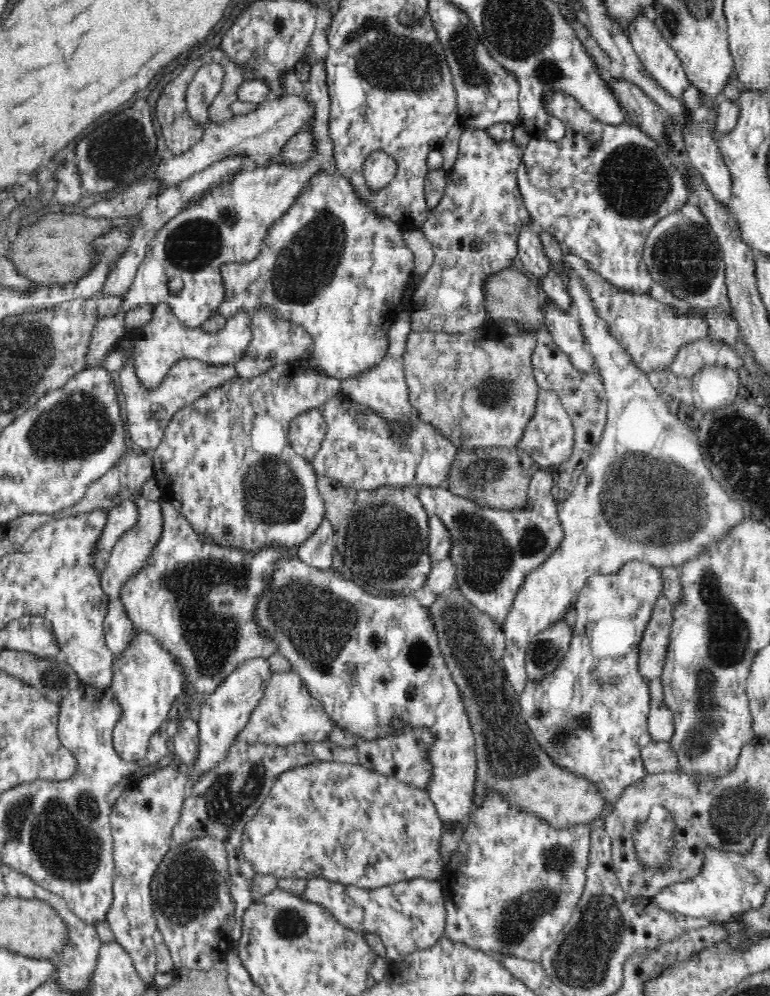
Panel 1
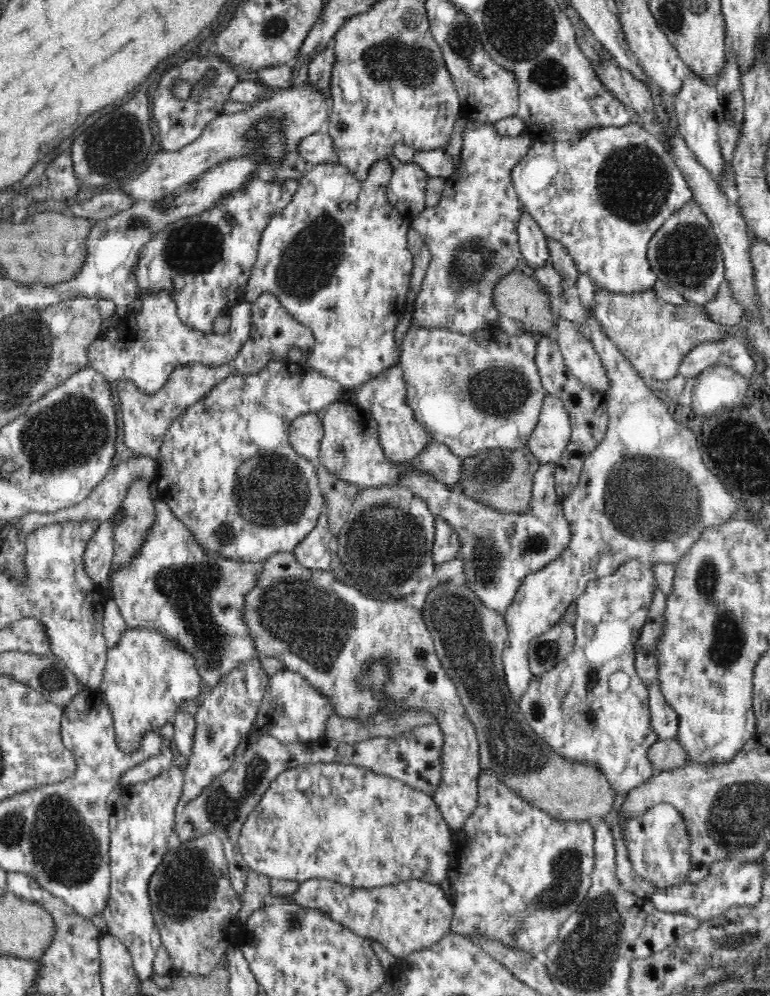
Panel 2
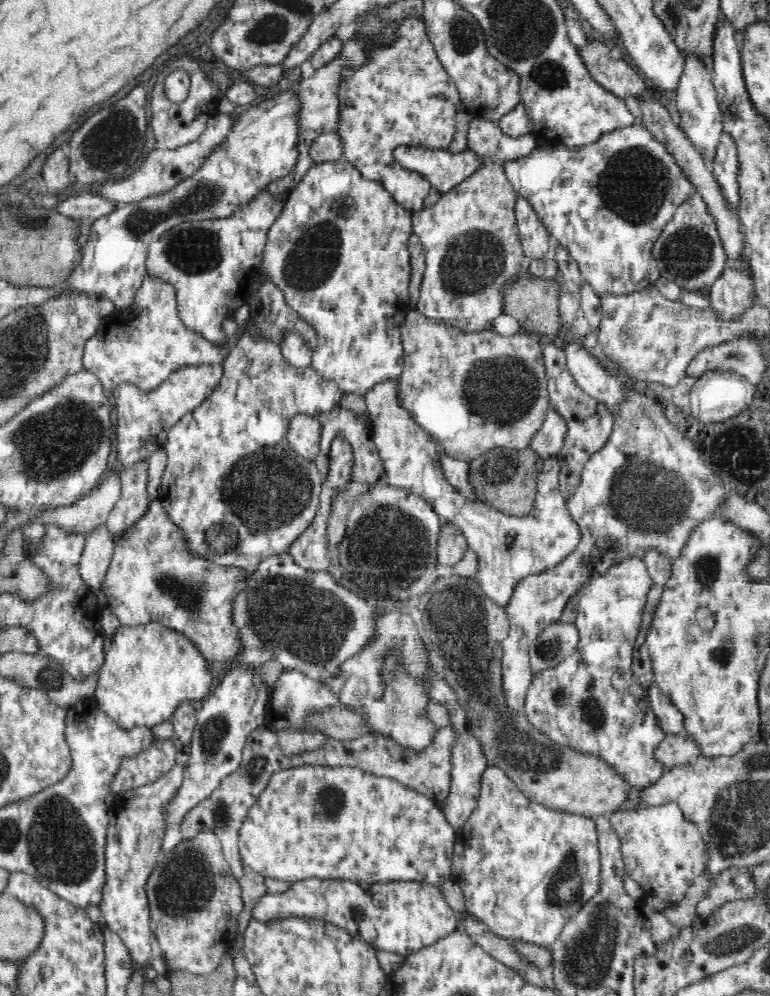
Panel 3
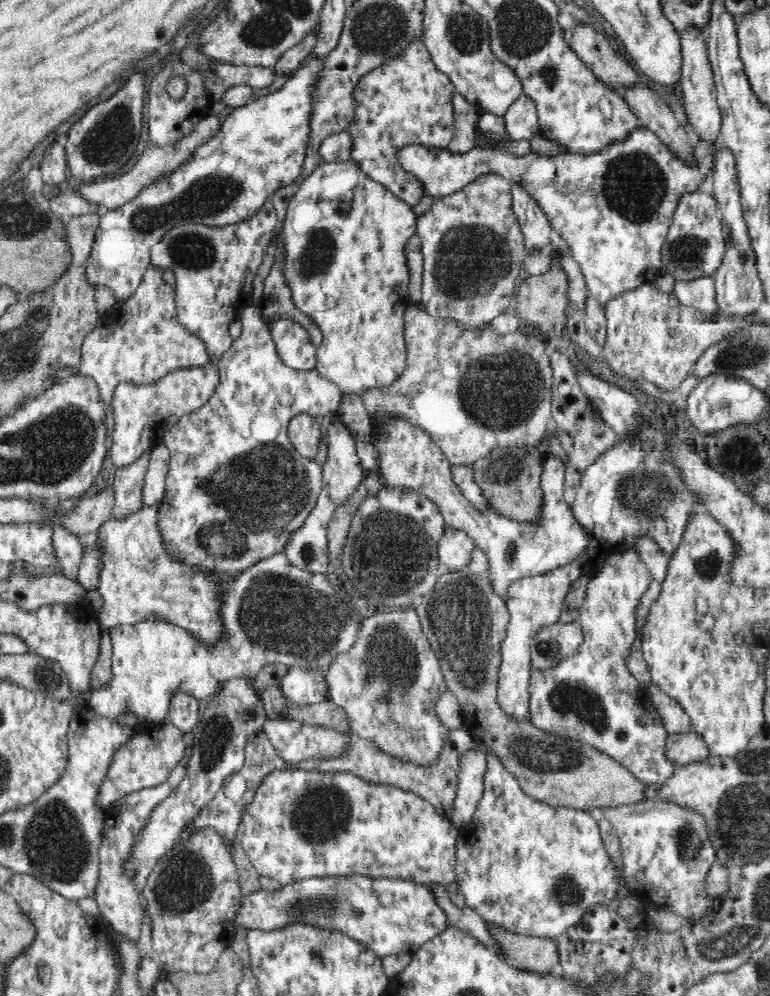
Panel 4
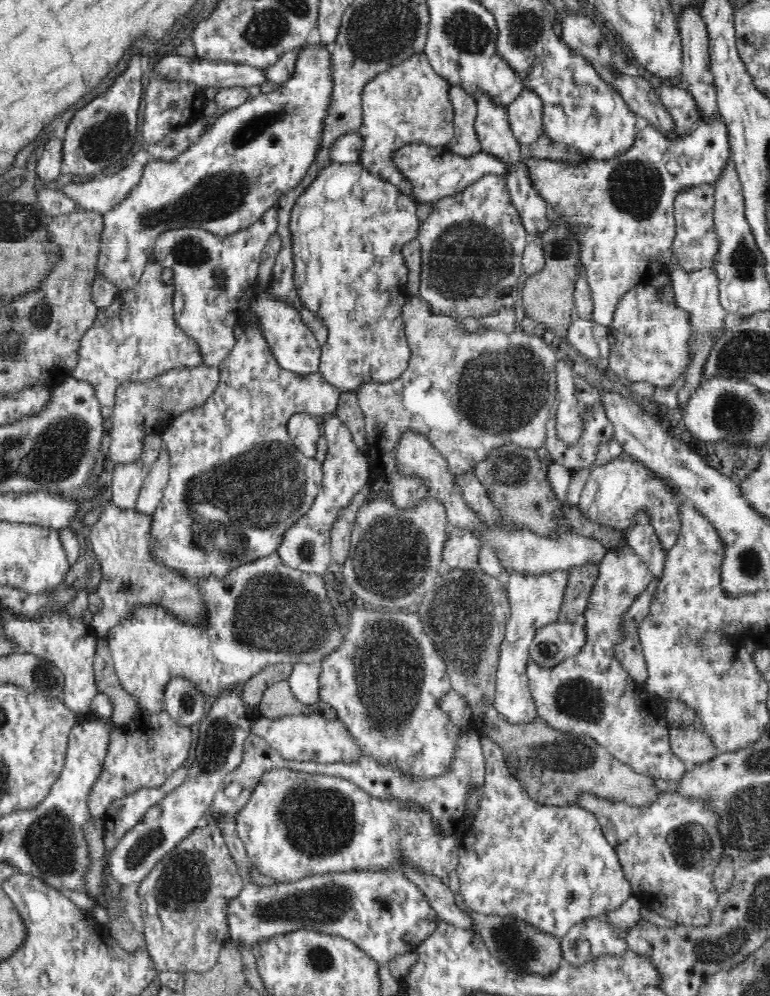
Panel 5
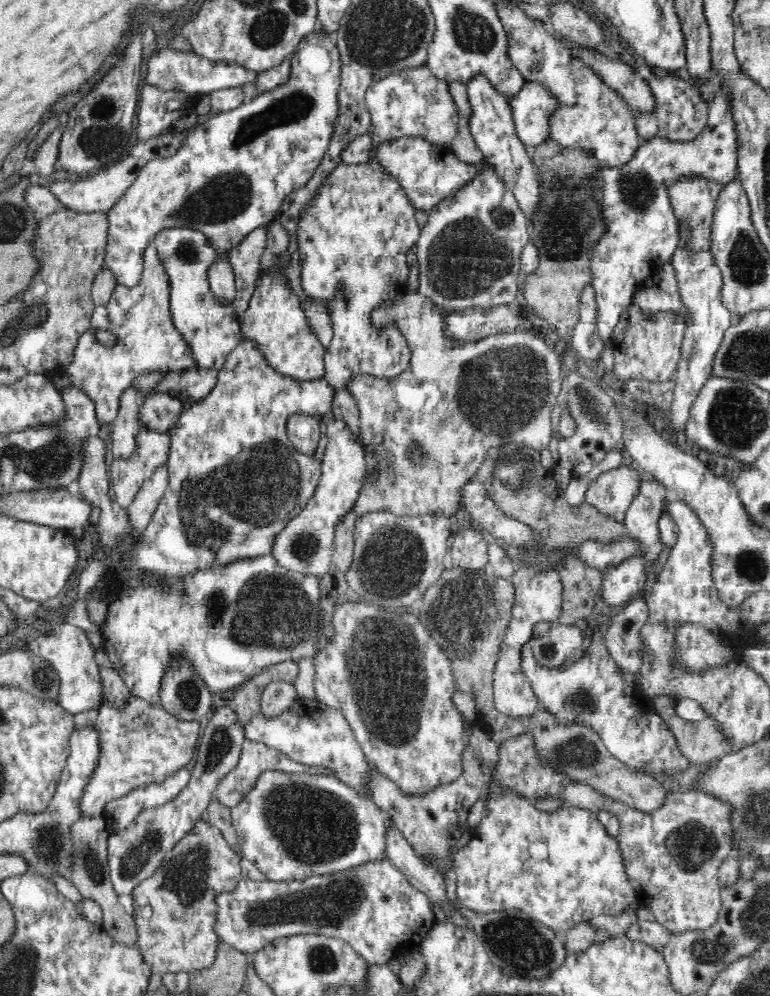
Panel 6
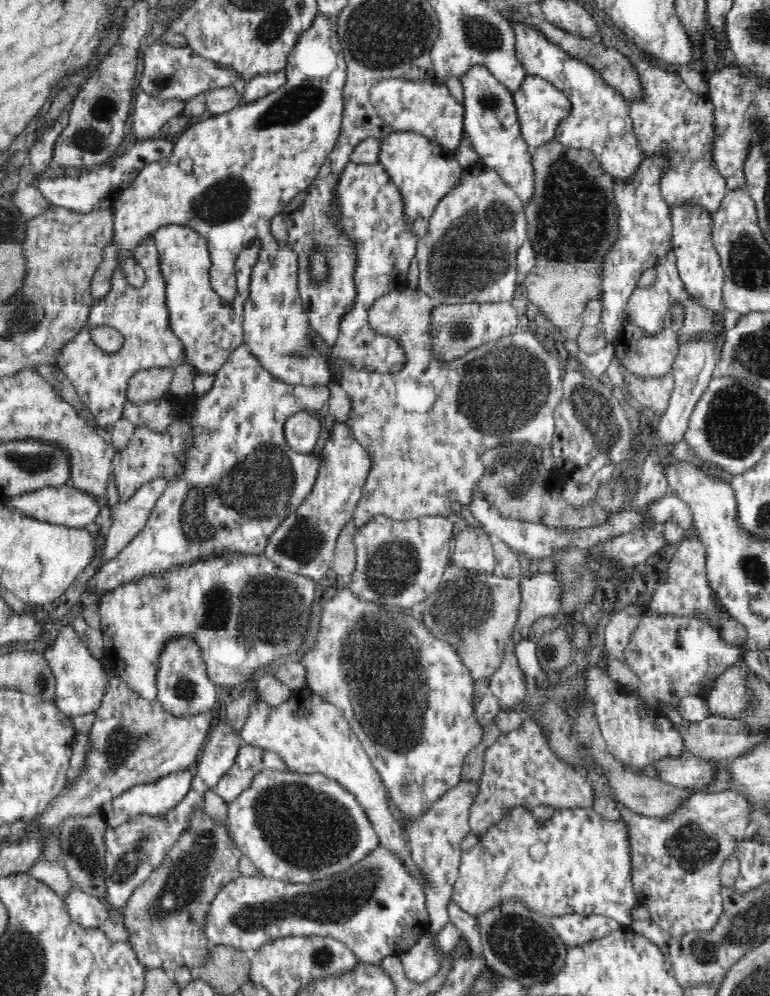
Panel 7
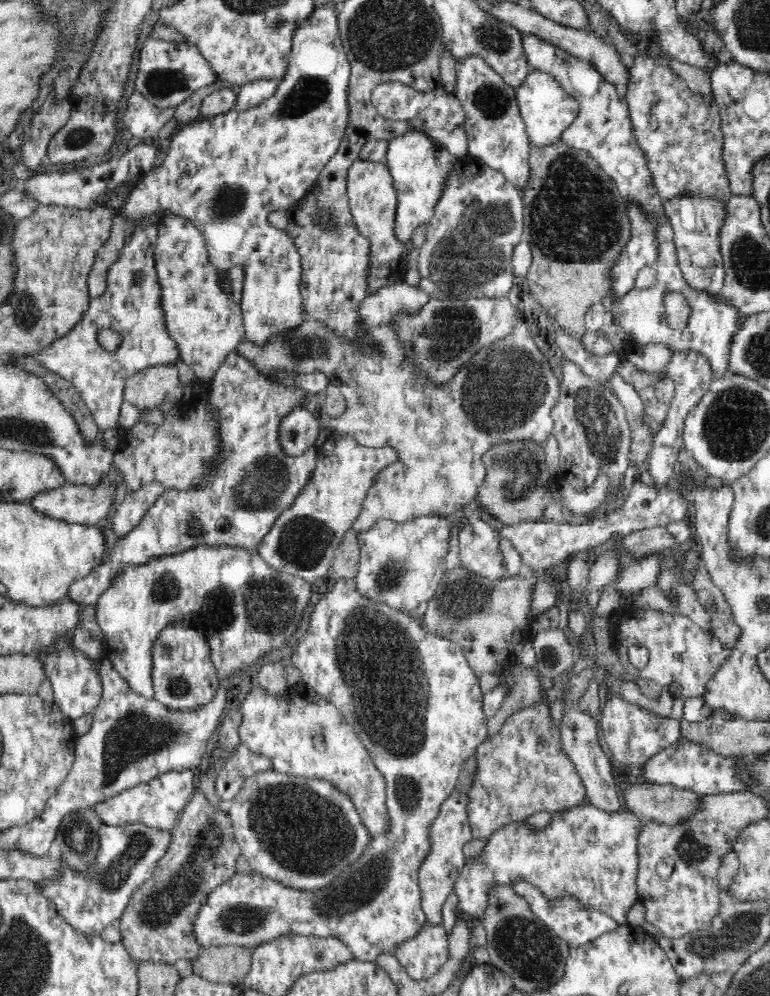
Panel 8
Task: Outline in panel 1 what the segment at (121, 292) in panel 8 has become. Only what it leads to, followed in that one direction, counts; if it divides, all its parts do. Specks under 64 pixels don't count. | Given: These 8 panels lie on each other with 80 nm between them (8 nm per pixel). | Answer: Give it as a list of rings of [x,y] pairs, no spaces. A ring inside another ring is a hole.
[[[160,302],[151,307],[152,318],[141,327],[127,328],[116,346],[108,349],[104,358],[100,360],[100,367],[112,376],[122,372],[126,368],[129,359],[132,360],[133,374],[139,380],[139,384],[146,390],[156,390],[164,378],[168,376],[168,370],[181,361],[194,361],[206,363],[206,365],[234,365],[242,356],[246,345],[251,339],[251,314],[246,307],[229,319],[228,324],[222,330],[215,333],[207,333],[200,329],[193,329],[184,325],[173,312],[168,302]],[[127,340],[129,347],[122,347],[121,342]]]

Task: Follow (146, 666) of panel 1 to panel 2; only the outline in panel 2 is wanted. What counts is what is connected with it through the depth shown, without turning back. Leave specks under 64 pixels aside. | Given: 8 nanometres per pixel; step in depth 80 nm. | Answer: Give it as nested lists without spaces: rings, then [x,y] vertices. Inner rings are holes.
[[[128,627],[122,631],[122,636],[119,638],[118,644],[115,644],[113,647],[110,647],[106,653],[106,662],[102,671],[102,678],[100,679],[100,684],[97,686],[97,689],[103,696],[103,701],[106,703],[108,710],[112,713],[114,728],[117,734],[118,746],[126,751],[133,751],[136,747],[140,746],[139,738],[146,732],[151,731],[155,732],[161,726],[165,724],[171,723],[175,718],[176,712],[179,710],[178,706],[184,702],[184,700],[192,700],[192,698],[196,699],[196,696],[200,696],[202,694],[202,690],[204,689],[205,682],[202,681],[202,675],[200,675],[200,671],[197,667],[197,662],[194,661],[194,655],[189,652],[184,652],[181,646],[178,646],[178,642],[171,639],[167,634],[162,633],[158,629],[152,629],[150,627]]]

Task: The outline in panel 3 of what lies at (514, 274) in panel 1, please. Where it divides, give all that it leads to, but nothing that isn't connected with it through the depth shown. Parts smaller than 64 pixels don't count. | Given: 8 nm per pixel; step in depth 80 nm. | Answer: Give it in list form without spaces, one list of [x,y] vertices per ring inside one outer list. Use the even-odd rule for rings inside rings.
[[[558,274],[554,277],[522,277],[510,282],[505,290],[504,315],[518,318],[519,322],[526,325],[528,332],[542,335],[560,335],[560,290],[563,288]]]

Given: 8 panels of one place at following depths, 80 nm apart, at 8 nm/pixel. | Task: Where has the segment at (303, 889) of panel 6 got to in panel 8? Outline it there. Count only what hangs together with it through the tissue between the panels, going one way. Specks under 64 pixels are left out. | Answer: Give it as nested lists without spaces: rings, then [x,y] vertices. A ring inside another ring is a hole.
[[[338,581],[319,602],[312,608],[310,618],[308,618],[308,630],[301,639],[296,642],[294,652],[285,657],[285,662],[292,668],[296,668],[302,676],[304,686],[308,690],[318,694],[322,699],[330,701],[354,727],[356,734],[362,739],[364,746],[370,753],[370,757],[377,767],[377,770],[384,776],[387,783],[387,817],[389,818],[389,827],[386,834],[371,836],[368,846],[362,851],[362,854],[349,867],[346,867],[338,878],[334,879],[326,888],[314,893],[303,893],[299,890],[287,889],[281,884],[260,877],[251,872],[248,875],[234,874],[226,882],[214,887],[206,897],[206,902],[200,906],[198,916],[193,920],[193,935],[201,949],[216,948],[222,945],[246,946],[246,948],[255,948],[258,945],[270,942],[282,934],[298,935],[316,935],[319,937],[334,937],[340,939],[352,951],[354,959],[360,959],[362,962],[377,962],[383,956],[389,956],[394,945],[414,937],[419,932],[422,925],[427,921],[427,917],[421,908],[421,892],[419,891],[418,870],[422,862],[430,856],[433,847],[433,824],[440,814],[441,807],[447,802],[447,799],[453,794],[455,786],[460,776],[460,771],[464,762],[474,754],[475,748],[479,743],[484,742],[488,734],[488,717],[486,717],[484,706],[484,692],[478,685],[479,677],[474,669],[469,665],[468,659],[464,654],[464,649],[454,641],[439,637],[426,636],[420,642],[412,642],[406,636],[406,626],[410,626],[408,616],[404,616],[404,628],[400,630],[392,622],[392,608],[384,603],[365,598],[357,592],[355,586],[347,581]]]

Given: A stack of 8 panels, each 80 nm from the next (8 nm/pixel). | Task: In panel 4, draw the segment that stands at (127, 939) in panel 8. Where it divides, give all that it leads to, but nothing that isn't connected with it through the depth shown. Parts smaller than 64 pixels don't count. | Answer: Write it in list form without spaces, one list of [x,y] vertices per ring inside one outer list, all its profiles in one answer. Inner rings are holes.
[[[204,827],[173,846],[167,856],[162,857],[154,866],[140,894],[146,922],[152,930],[152,948],[156,952],[159,964],[167,974],[173,973],[209,973],[217,965],[222,950],[230,946],[234,933],[234,916],[242,896],[241,882],[232,855],[226,841],[214,828]],[[208,840],[218,840],[216,852],[218,860],[210,866],[208,858]]]

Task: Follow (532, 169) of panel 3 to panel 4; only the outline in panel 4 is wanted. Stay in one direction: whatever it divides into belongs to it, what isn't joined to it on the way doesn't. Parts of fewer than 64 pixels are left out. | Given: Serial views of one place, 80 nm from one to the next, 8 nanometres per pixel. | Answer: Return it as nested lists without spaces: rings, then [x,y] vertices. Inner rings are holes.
[[[644,126],[634,128],[624,142],[608,146],[601,153],[592,156],[577,153],[540,156],[528,153],[518,157],[484,147],[472,148],[470,152],[460,154],[451,153],[446,148],[422,145],[406,145],[398,150],[396,156],[405,172],[417,178],[423,196],[433,198],[434,201],[462,190],[484,174],[499,174],[511,182],[522,182],[530,195],[540,203],[542,211],[548,215],[550,225],[570,247],[570,255],[580,265],[584,275],[589,296],[605,312],[610,302],[620,294],[643,285],[651,285],[664,274],[661,250],[666,244],[679,198],[684,193],[698,191],[698,185],[713,174],[716,156],[721,150],[721,146],[716,148],[717,139],[712,142],[699,138],[698,142],[691,144],[689,161],[678,157],[656,133]]]

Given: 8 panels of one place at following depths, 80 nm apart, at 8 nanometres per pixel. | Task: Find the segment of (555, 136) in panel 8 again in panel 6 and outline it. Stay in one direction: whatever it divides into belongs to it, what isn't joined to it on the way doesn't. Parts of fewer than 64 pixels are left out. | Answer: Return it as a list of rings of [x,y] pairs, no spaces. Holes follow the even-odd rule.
[[[525,81],[510,102],[518,137],[534,154],[534,148],[550,139],[550,118],[561,110],[561,102],[550,88],[538,81]]]

